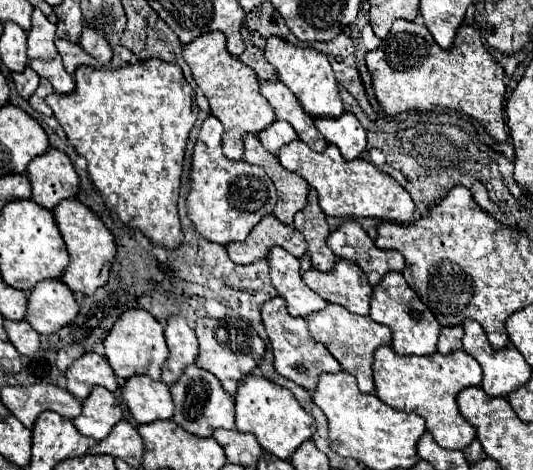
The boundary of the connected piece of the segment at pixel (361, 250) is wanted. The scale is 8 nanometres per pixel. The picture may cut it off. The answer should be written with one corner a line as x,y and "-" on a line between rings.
354,220
344,222
338,230
328,236
328,246
338,258
350,258
366,274
372,286
378,286
386,272
402,272
404,256
396,250
380,250
374,246
370,236

